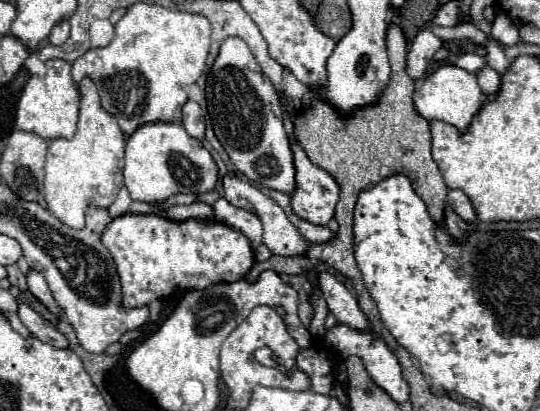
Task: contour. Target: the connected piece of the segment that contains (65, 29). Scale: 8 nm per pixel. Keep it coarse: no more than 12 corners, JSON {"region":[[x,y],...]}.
{"region":[[64,20],[52,28],[48,42],[58,46],[70,36],[70,24]]}

